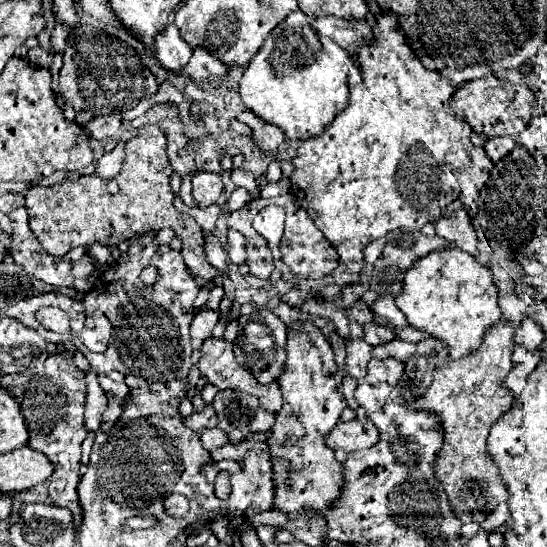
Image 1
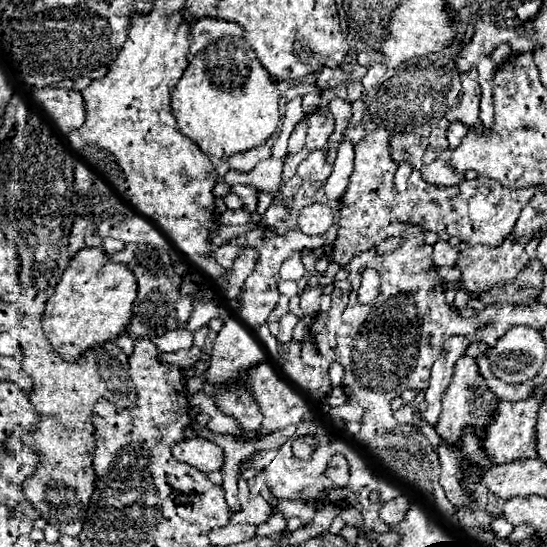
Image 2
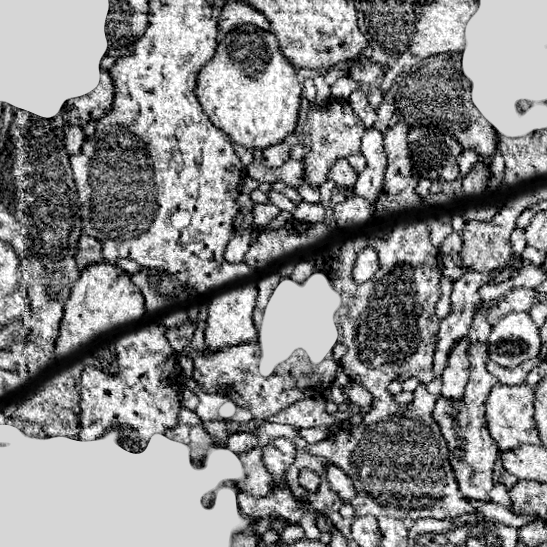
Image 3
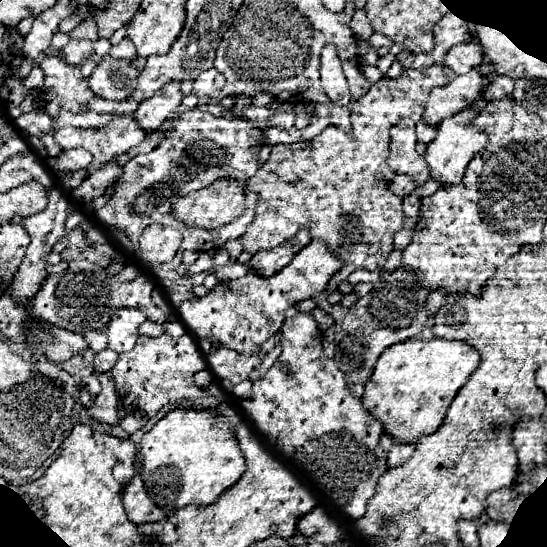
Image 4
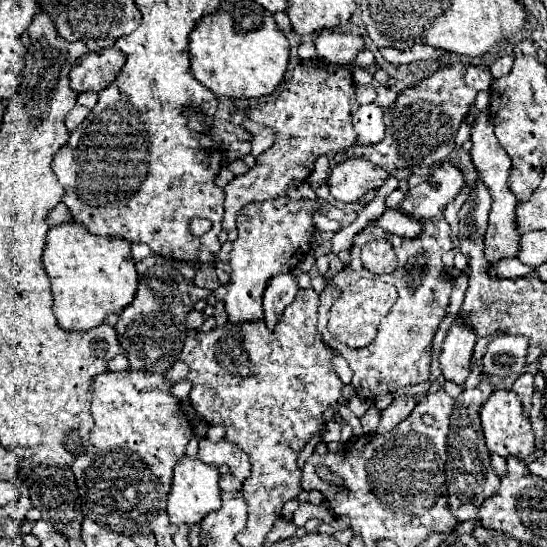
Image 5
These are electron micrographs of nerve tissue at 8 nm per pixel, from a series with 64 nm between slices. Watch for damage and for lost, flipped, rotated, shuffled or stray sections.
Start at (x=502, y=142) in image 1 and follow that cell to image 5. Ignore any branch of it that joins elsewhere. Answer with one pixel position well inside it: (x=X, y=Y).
(x=77, y=115)

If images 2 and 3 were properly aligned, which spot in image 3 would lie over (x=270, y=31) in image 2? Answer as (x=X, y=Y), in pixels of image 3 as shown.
(x=290, y=26)

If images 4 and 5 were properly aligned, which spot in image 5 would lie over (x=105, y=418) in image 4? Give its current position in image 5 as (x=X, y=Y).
(x=333, y=45)

